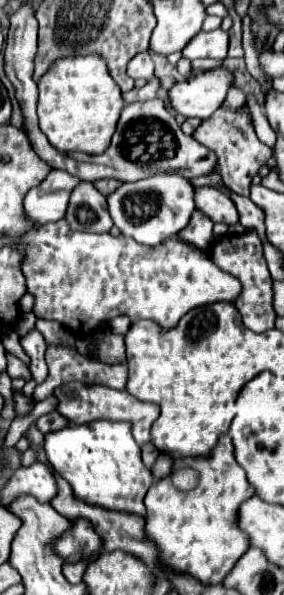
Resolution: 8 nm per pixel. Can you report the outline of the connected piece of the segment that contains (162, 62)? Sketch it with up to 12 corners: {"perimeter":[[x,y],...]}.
{"perimeter":[[150,53],[155,65],[154,76],[161,81],[157,98],[169,103],[171,86],[185,77],[166,57]]}

